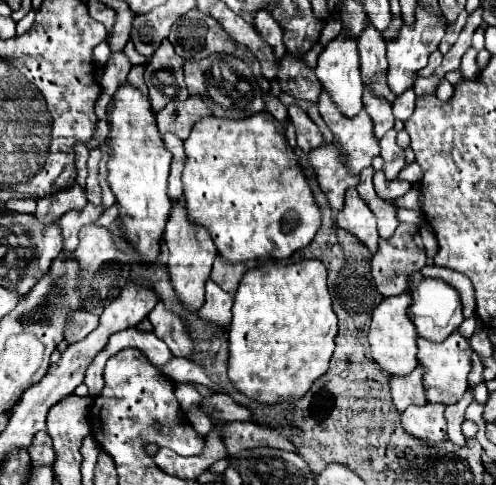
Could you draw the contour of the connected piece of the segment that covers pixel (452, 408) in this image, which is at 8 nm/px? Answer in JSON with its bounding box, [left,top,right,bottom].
[444,387,474,445]

